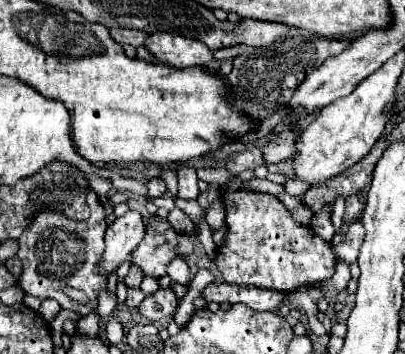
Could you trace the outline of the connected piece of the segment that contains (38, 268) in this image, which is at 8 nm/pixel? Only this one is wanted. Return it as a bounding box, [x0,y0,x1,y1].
[18,192,106,316]

